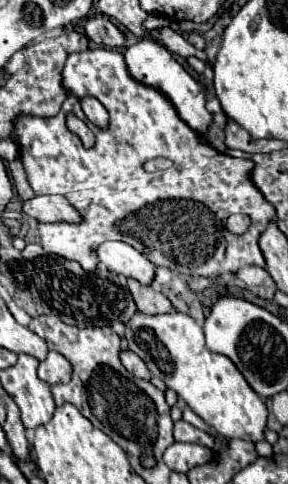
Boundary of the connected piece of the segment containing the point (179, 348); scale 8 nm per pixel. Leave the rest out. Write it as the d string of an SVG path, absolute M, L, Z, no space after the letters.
M174 309L164 315L136 313L126 323L126 339L130 351L142 357L150 373L160 377L166 387L174 389L218 435L254 443L264 439L268 419L264 399L248 385L244 375L226 355L206 349L202 327L190 315Z

